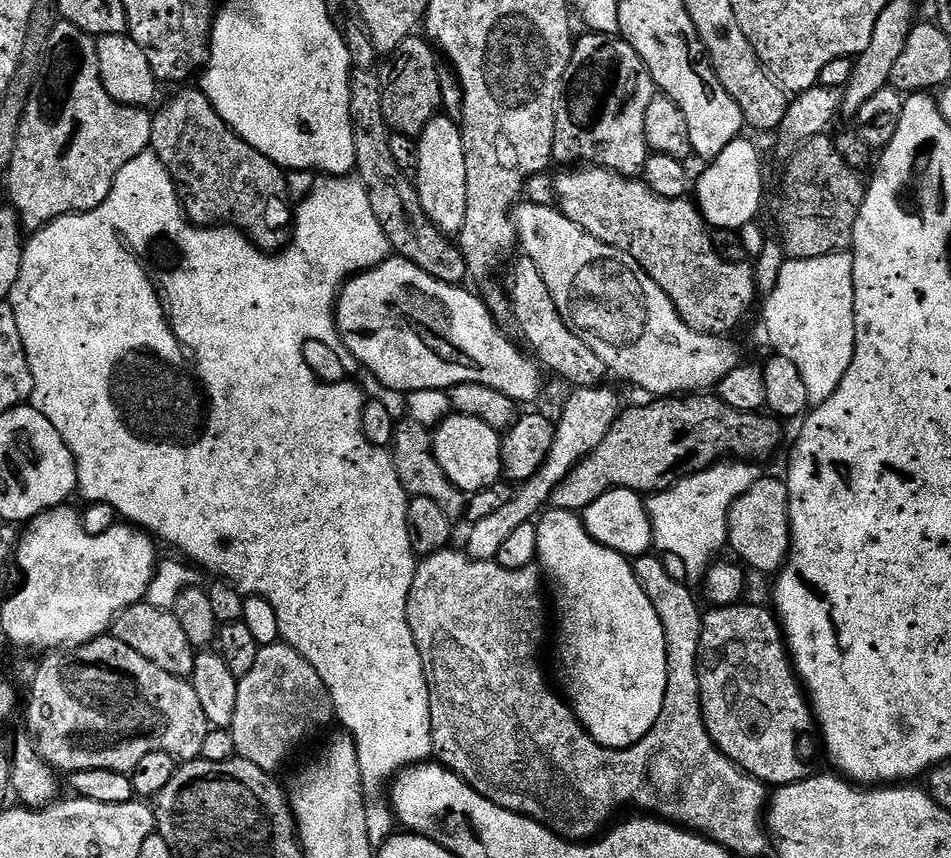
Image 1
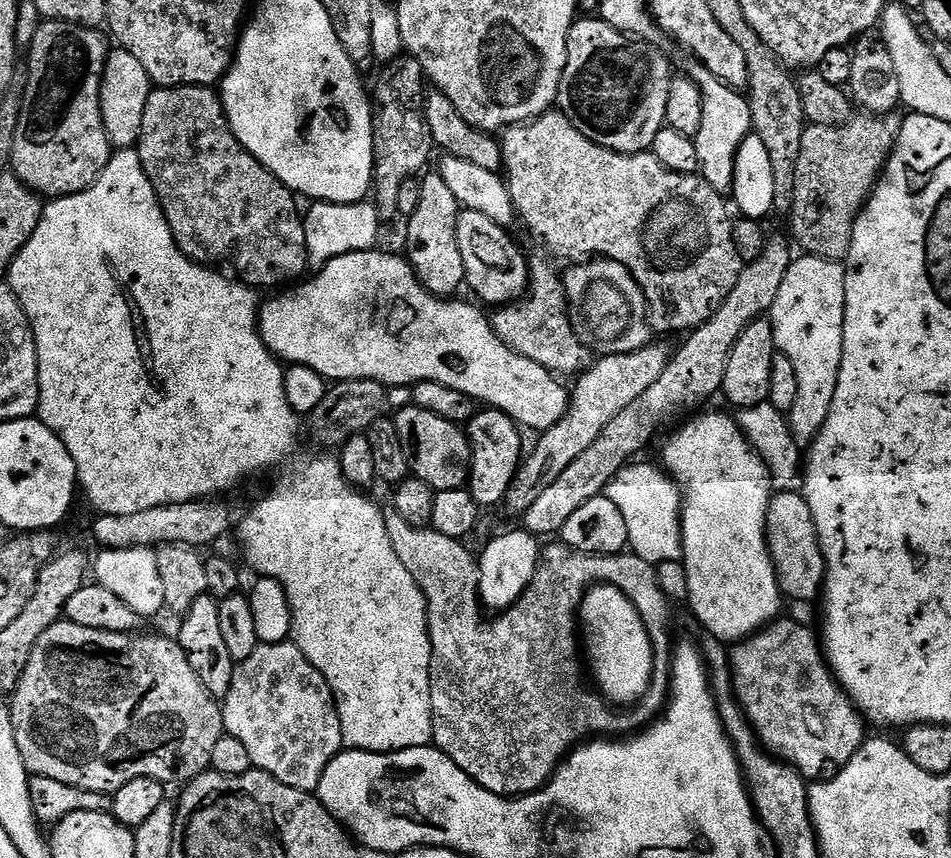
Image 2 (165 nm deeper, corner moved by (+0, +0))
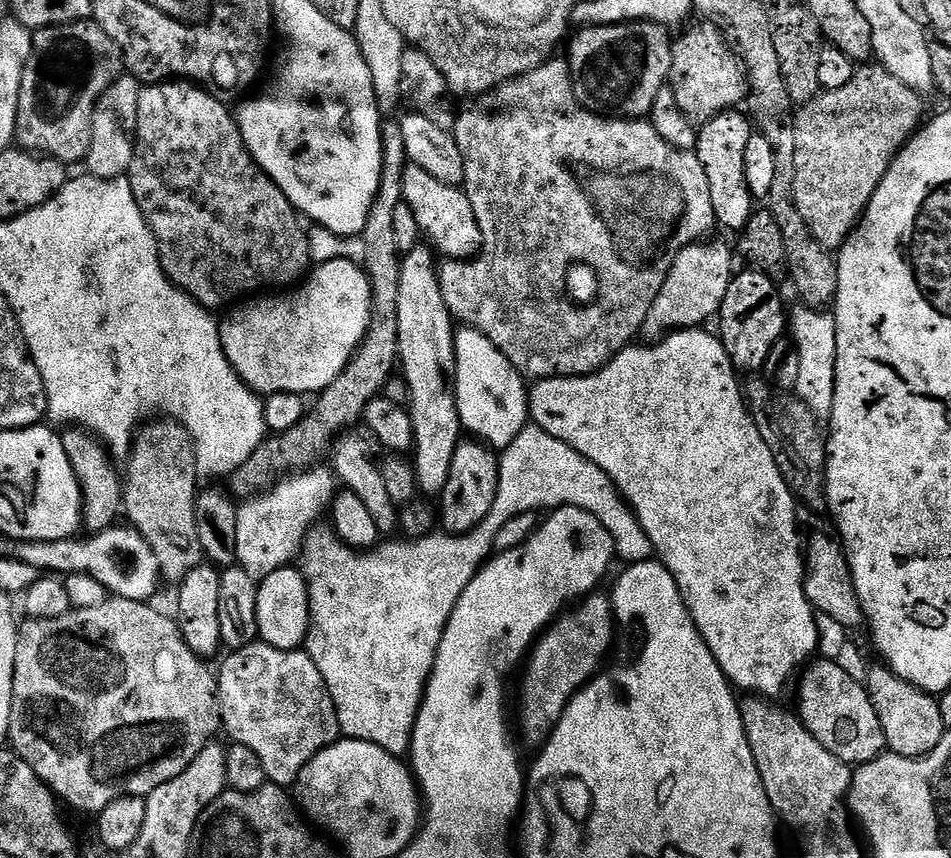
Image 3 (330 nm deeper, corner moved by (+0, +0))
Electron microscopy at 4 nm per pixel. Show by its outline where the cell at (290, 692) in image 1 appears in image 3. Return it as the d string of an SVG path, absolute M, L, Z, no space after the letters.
M263 642L237 648L229 656L220 672L218 668L223 731L262 758L271 783L295 785L303 768L342 736L334 698L318 666L307 651L278 650Z

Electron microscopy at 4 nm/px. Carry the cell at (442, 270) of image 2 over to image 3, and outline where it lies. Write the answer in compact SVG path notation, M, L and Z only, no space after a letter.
M428 246L410 250L401 259L398 278L398 350L408 386L406 407L412 417L416 487L428 498L439 497L443 492L450 478L454 450L462 439L456 405L457 331L442 296L437 253Z

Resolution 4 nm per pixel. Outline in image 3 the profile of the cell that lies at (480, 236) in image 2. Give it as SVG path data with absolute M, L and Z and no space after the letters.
M409 166L404 171L404 203L414 210L414 218L418 218L421 233L441 257L471 260L479 253L482 230L478 230L474 206L470 206L470 198L464 193L463 187L438 182L438 178L430 178L426 170Z

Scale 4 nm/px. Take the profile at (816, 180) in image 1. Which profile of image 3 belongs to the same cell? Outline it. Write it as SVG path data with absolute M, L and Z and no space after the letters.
M868 62L857 67L854 78L850 78L846 86L829 92L821 91L795 113L794 198L802 218L806 218L806 226L810 226L810 234L818 238L822 247L838 250L856 229L894 158L921 127L925 119L924 100L925 97L906 86L906 82L894 78L890 70L880 67L879 63Z

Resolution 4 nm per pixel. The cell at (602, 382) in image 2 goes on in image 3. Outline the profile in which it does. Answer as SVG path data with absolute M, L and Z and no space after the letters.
M712 242L685 244L673 255L666 282L662 282L662 290L658 290L658 298L654 298L654 306L650 306L644 319L642 336L645 341L663 340L669 332L707 325L707 320L719 313L734 275L734 252L724 244L708 243Z

